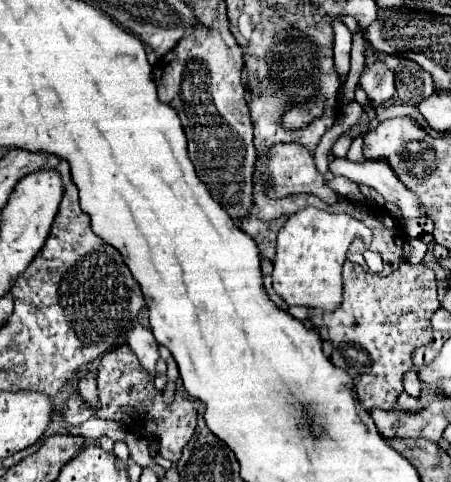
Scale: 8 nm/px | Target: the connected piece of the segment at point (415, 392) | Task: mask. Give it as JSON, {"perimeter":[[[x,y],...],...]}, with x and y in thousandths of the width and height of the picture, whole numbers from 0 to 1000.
{"perimeter":[[[900,772],[896,776],[896,809],[905,813],[905,817],[914,817],[914,822],[931,822],[931,809],[936,809],[936,797],[931,797],[931,788],[927,788],[927,780],[922,780],[922,772]]]}

